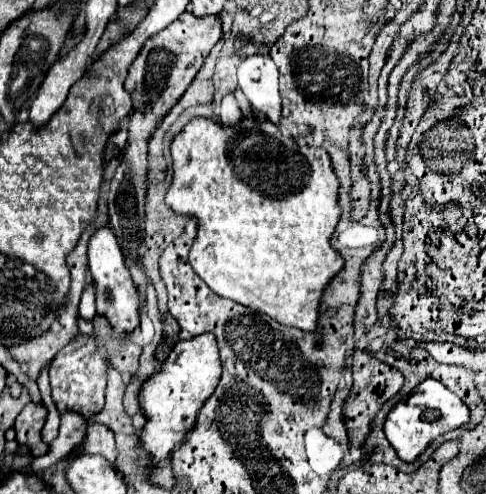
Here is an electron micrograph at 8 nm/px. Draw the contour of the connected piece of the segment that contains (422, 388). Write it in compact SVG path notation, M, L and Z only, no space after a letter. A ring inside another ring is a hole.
M426 379L420 385L414 387L408 399L398 401L394 409L388 413L386 423L384 423L384 433L390 445L396 449L398 457L404 463L412 463L416 457L420 457L436 437L442 433L448 433L452 429L464 427L470 419L468 407L440 381L436 379Z

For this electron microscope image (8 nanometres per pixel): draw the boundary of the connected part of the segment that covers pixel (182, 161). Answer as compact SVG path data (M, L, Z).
M196 117L192 119L172 141L172 159L174 159L174 179L166 193L166 203L176 213L190 213L198 219L198 235L194 239L194 245L190 249L190 265L200 275L200 279L220 297L232 299L244 307L250 307L254 311L266 313L268 317L276 319L280 325L296 327L300 331L320 331L318 319L320 319L320 299L324 289L330 285L330 281L344 269L346 259L332 247L332 233L336 225L340 223L342 209L338 205L338 189L340 181L334 173L330 155L320 147L300 147L294 139L284 137L280 129L270 121L256 121L256 119L244 119L234 127L222 127L214 123L212 119Z

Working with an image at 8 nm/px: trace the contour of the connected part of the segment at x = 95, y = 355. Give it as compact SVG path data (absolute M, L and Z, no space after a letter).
M80 337L78 341L64 347L50 363L50 385L52 385L52 399L58 411L76 411L84 419L96 415L104 405L104 389L106 389L106 357L98 353L94 341L90 337Z

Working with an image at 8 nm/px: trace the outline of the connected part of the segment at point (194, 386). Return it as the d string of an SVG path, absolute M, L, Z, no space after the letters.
M204 333L188 341L178 341L168 359L162 363L162 369L162 373L150 377L144 383L140 393L140 405L150 419L140 431L140 441L154 463L166 459L176 445L182 445L186 441L188 433L194 427L194 417L198 409L214 393L220 381L222 363L216 347L216 337Z

